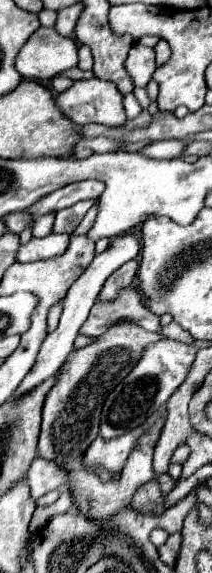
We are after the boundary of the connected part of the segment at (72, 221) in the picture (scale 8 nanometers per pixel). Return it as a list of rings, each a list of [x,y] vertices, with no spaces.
[[[93,200],[93,202],[77,202],[77,204],[73,204],[73,206],[63,208],[61,212],[57,212],[55,214],[53,232],[57,232],[57,234],[63,234],[63,232],[65,234],[71,234],[79,226],[79,222],[83,220],[83,216],[87,214],[87,210],[93,204],[97,204],[97,200]]]

